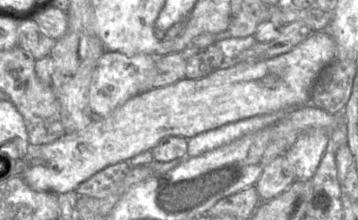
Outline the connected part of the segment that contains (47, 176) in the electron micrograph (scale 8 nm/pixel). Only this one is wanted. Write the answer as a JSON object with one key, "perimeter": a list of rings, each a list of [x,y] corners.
{"perimeter":[[[321,30],[312,32],[290,52],[274,58],[225,65],[204,78],[183,78],[173,84],[137,94],[106,117],[95,117],[83,130],[64,135],[48,144],[29,145],[23,158],[25,169],[22,178],[36,191],[65,194],[75,191],[82,182],[105,167],[151,150],[165,137],[182,136],[188,139],[230,122],[308,104],[318,75],[335,57],[335,41],[325,30]]]}

